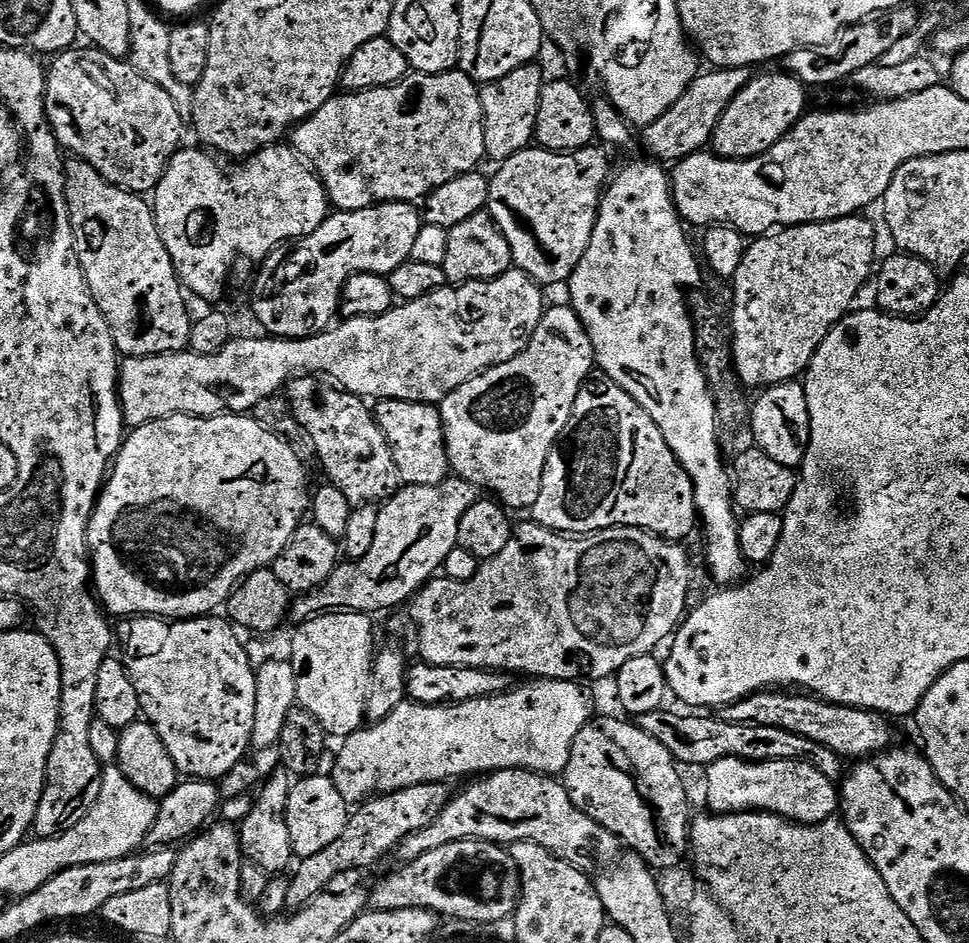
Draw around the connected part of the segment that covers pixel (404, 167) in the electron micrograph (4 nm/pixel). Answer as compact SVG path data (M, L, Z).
M467 71L439 72L433 76L412 74L389 88L371 88L343 95L333 95L290 133L291 147L307 163L308 160L312 163L333 209L357 212L373 204L420 202L429 192L461 172L474 172L481 167L480 159L486 147L484 111L480 88Z

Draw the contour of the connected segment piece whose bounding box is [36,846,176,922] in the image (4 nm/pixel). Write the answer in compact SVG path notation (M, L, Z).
M168 846L149 849L149 852L141 851L117 860L65 867L57 876L51 876L41 886L40 896L36 896L36 900L44 900L44 916L59 922L72 920L75 916L92 916L95 912L97 915L104 904L110 902L110 898L118 898L118 894L130 894L134 890L159 885L159 880L160 883L167 881L176 861L176 852Z

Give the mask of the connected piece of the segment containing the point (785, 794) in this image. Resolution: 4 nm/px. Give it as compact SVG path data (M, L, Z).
M736 759L710 764L708 773L708 804L713 813L725 810L759 810L783 816L798 824L821 824L838 812L838 788L835 783L822 782L822 775L809 762L802 760L770 760L764 763L741 763Z

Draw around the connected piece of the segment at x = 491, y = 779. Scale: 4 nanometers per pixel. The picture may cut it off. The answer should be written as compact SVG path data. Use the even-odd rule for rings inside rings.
M502 768L473 780L476 781L469 788L462 789L460 793L457 791L451 797L428 826L406 837L398 845L401 861L418 859L420 855L450 842L486 840L489 844L501 846L525 842L537 844L585 874L617 863L616 855L622 849L622 841L606 830L606 826L587 816L572 801L559 779L543 772L529 772L526 768Z

